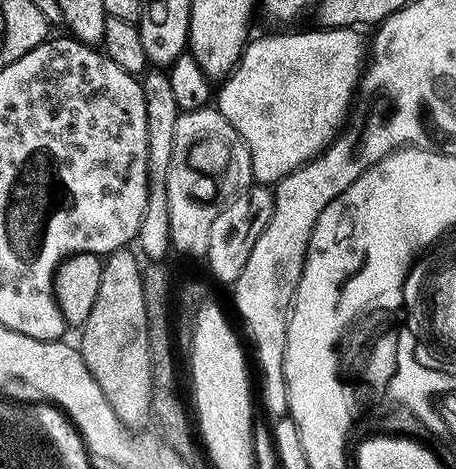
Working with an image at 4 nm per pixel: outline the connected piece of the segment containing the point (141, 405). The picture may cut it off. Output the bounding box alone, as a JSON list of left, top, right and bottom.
[78,281,152,431]

